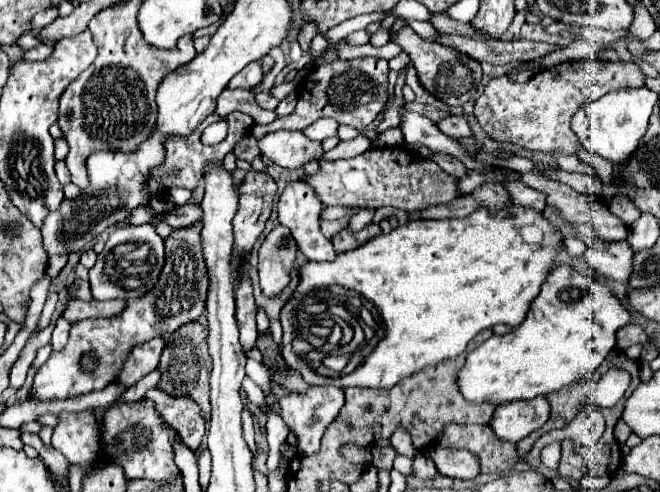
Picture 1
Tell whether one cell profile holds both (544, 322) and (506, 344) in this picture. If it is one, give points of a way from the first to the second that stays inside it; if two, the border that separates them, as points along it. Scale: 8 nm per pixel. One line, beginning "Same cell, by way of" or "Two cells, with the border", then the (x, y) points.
Same cell, by way of (525, 339)

